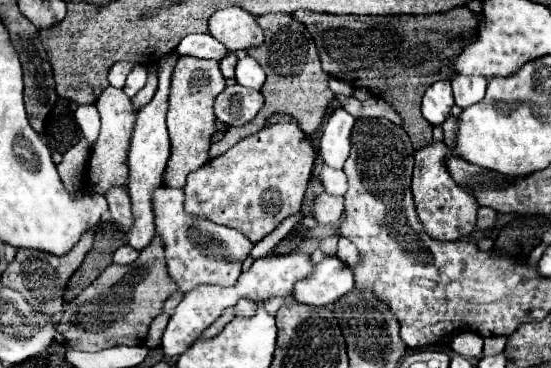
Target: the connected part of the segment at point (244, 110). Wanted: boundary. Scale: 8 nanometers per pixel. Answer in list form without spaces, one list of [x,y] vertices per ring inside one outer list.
[[[241,84],[227,86],[215,100],[215,114],[227,126],[243,126],[251,122],[263,108],[263,94]]]

